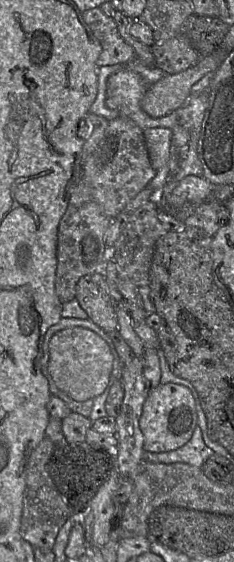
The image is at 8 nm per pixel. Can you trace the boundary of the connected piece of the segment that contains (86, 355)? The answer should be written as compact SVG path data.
M83 327L56 332L48 342L47 371L56 387L71 399L83 402L102 394L113 368L108 344L93 331Z

